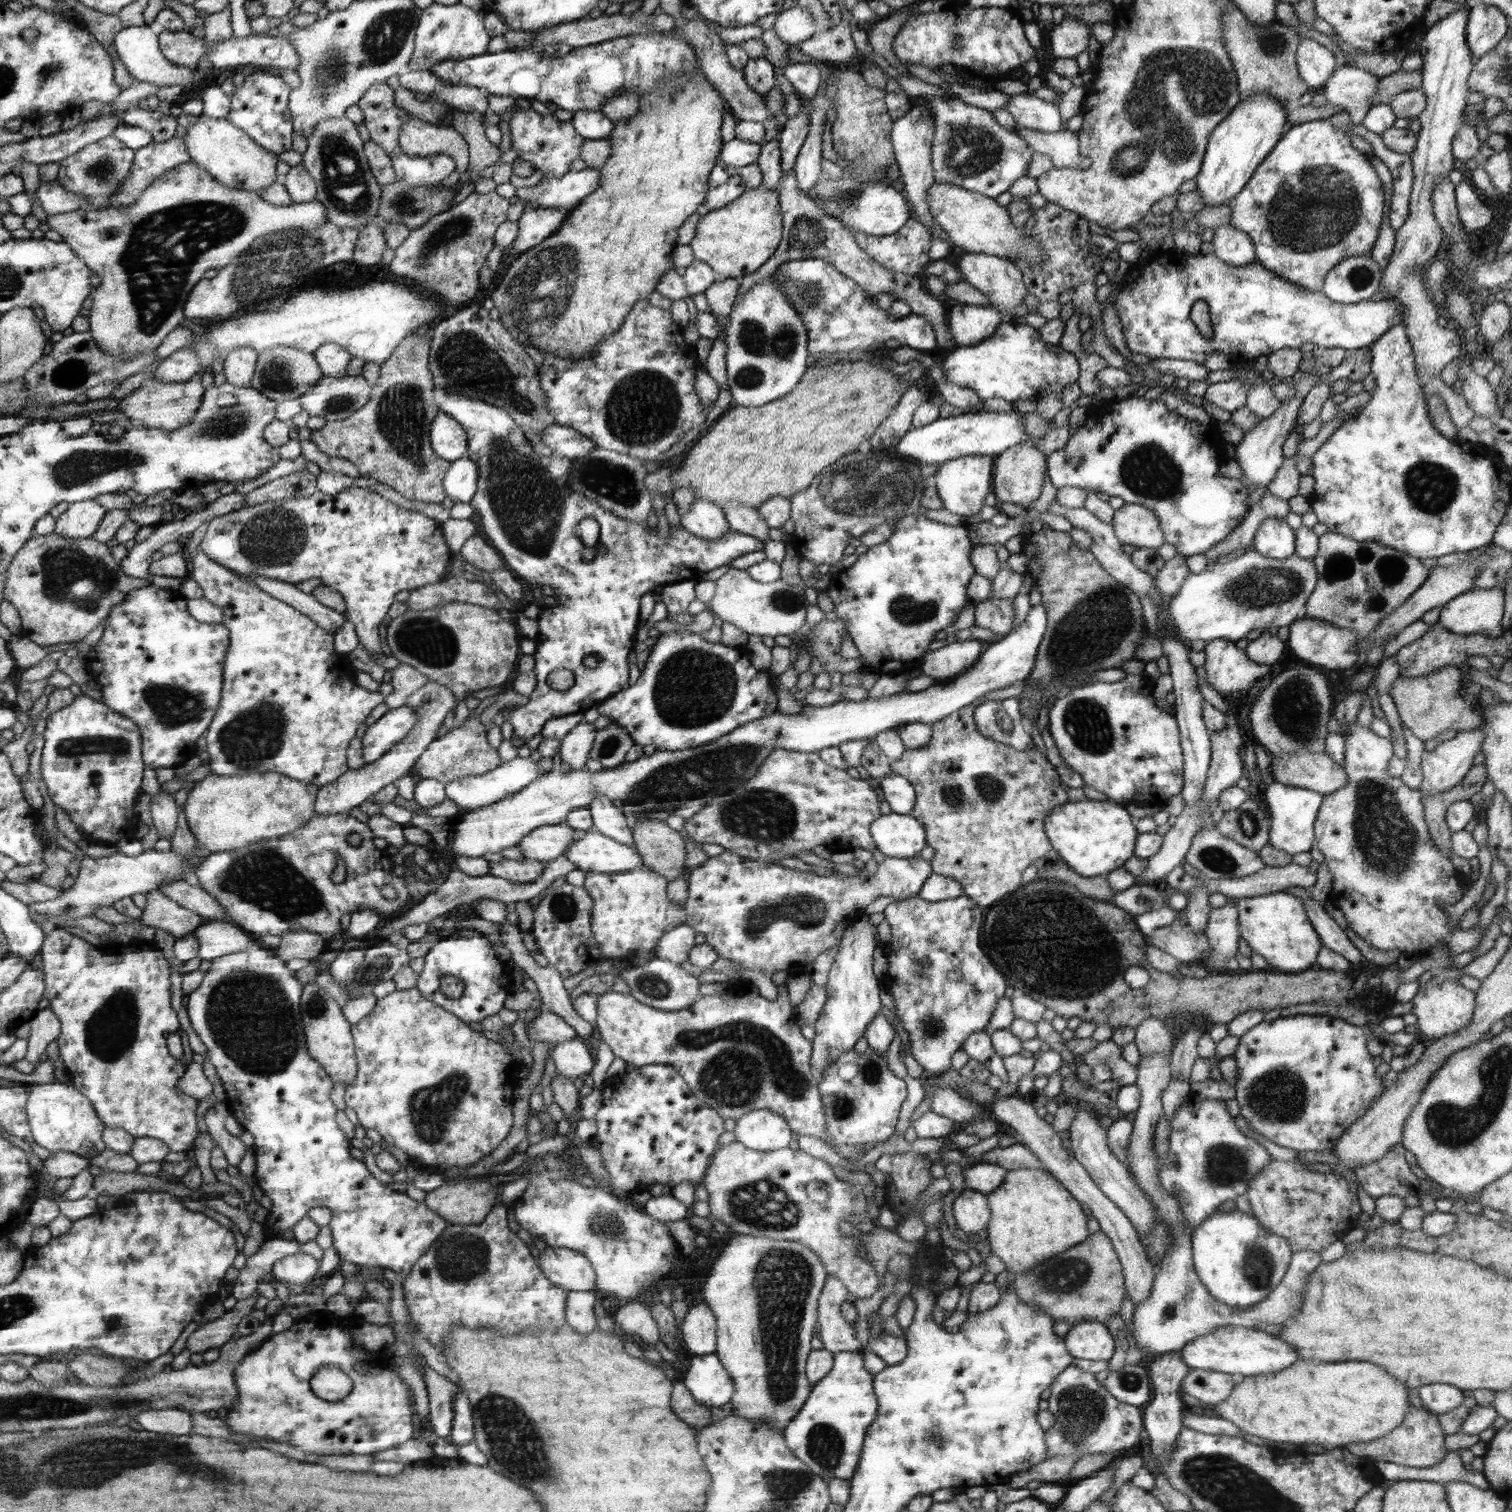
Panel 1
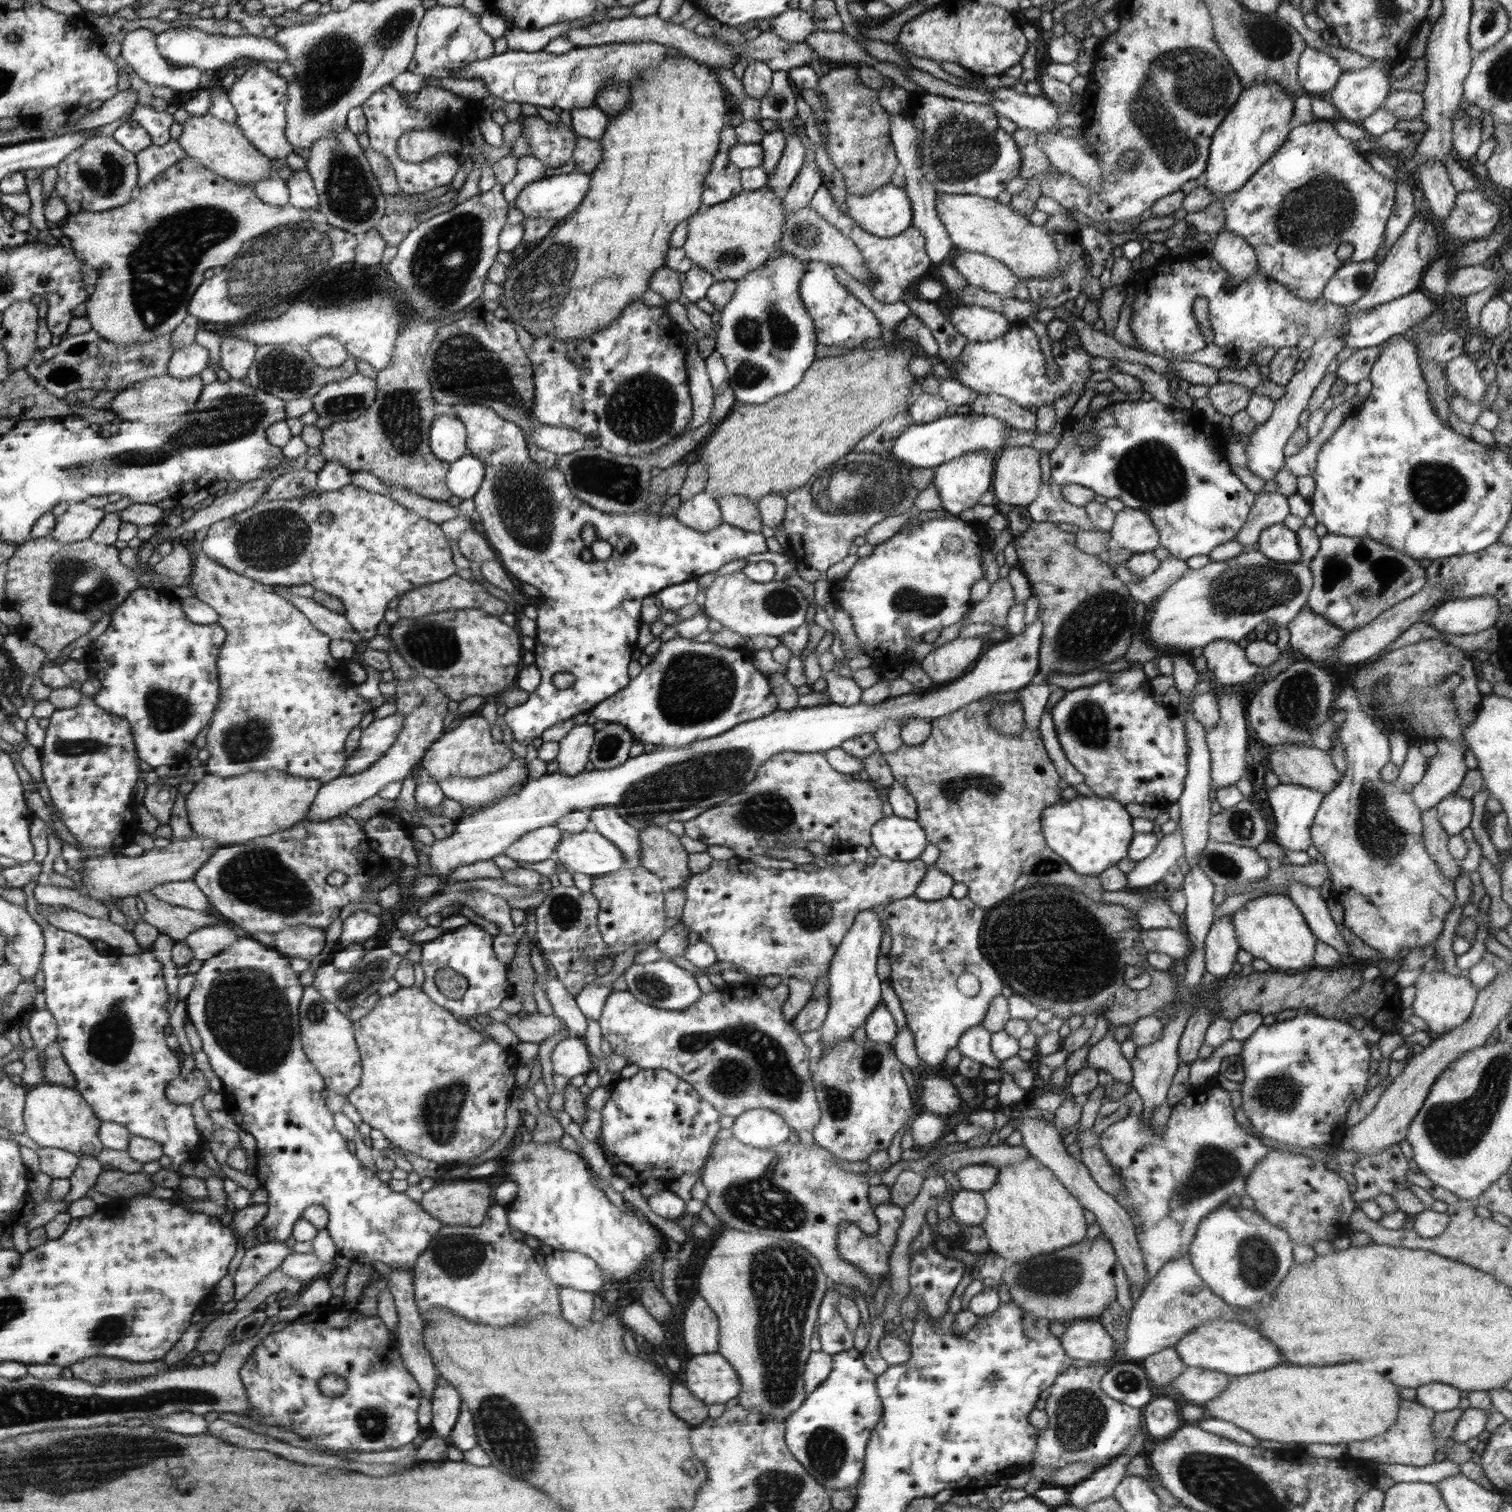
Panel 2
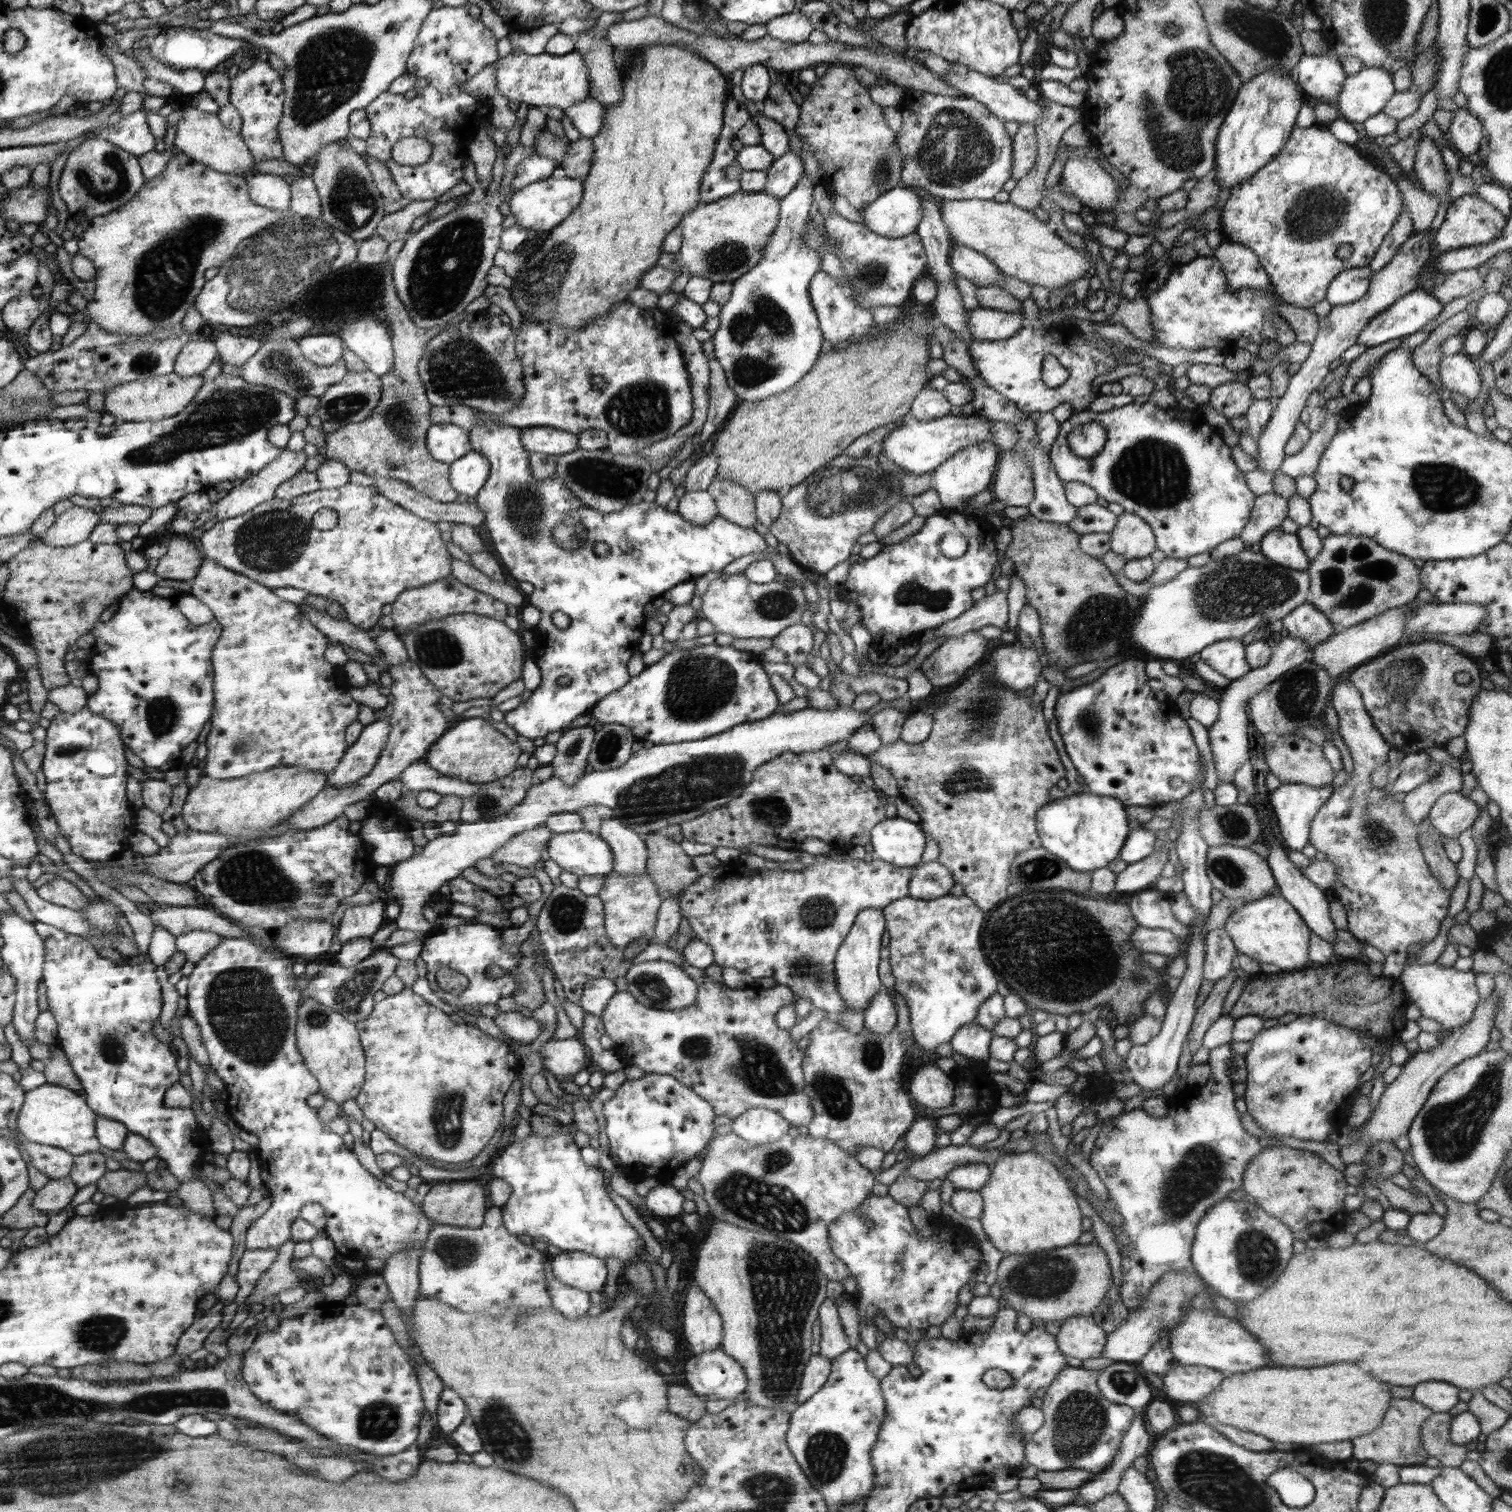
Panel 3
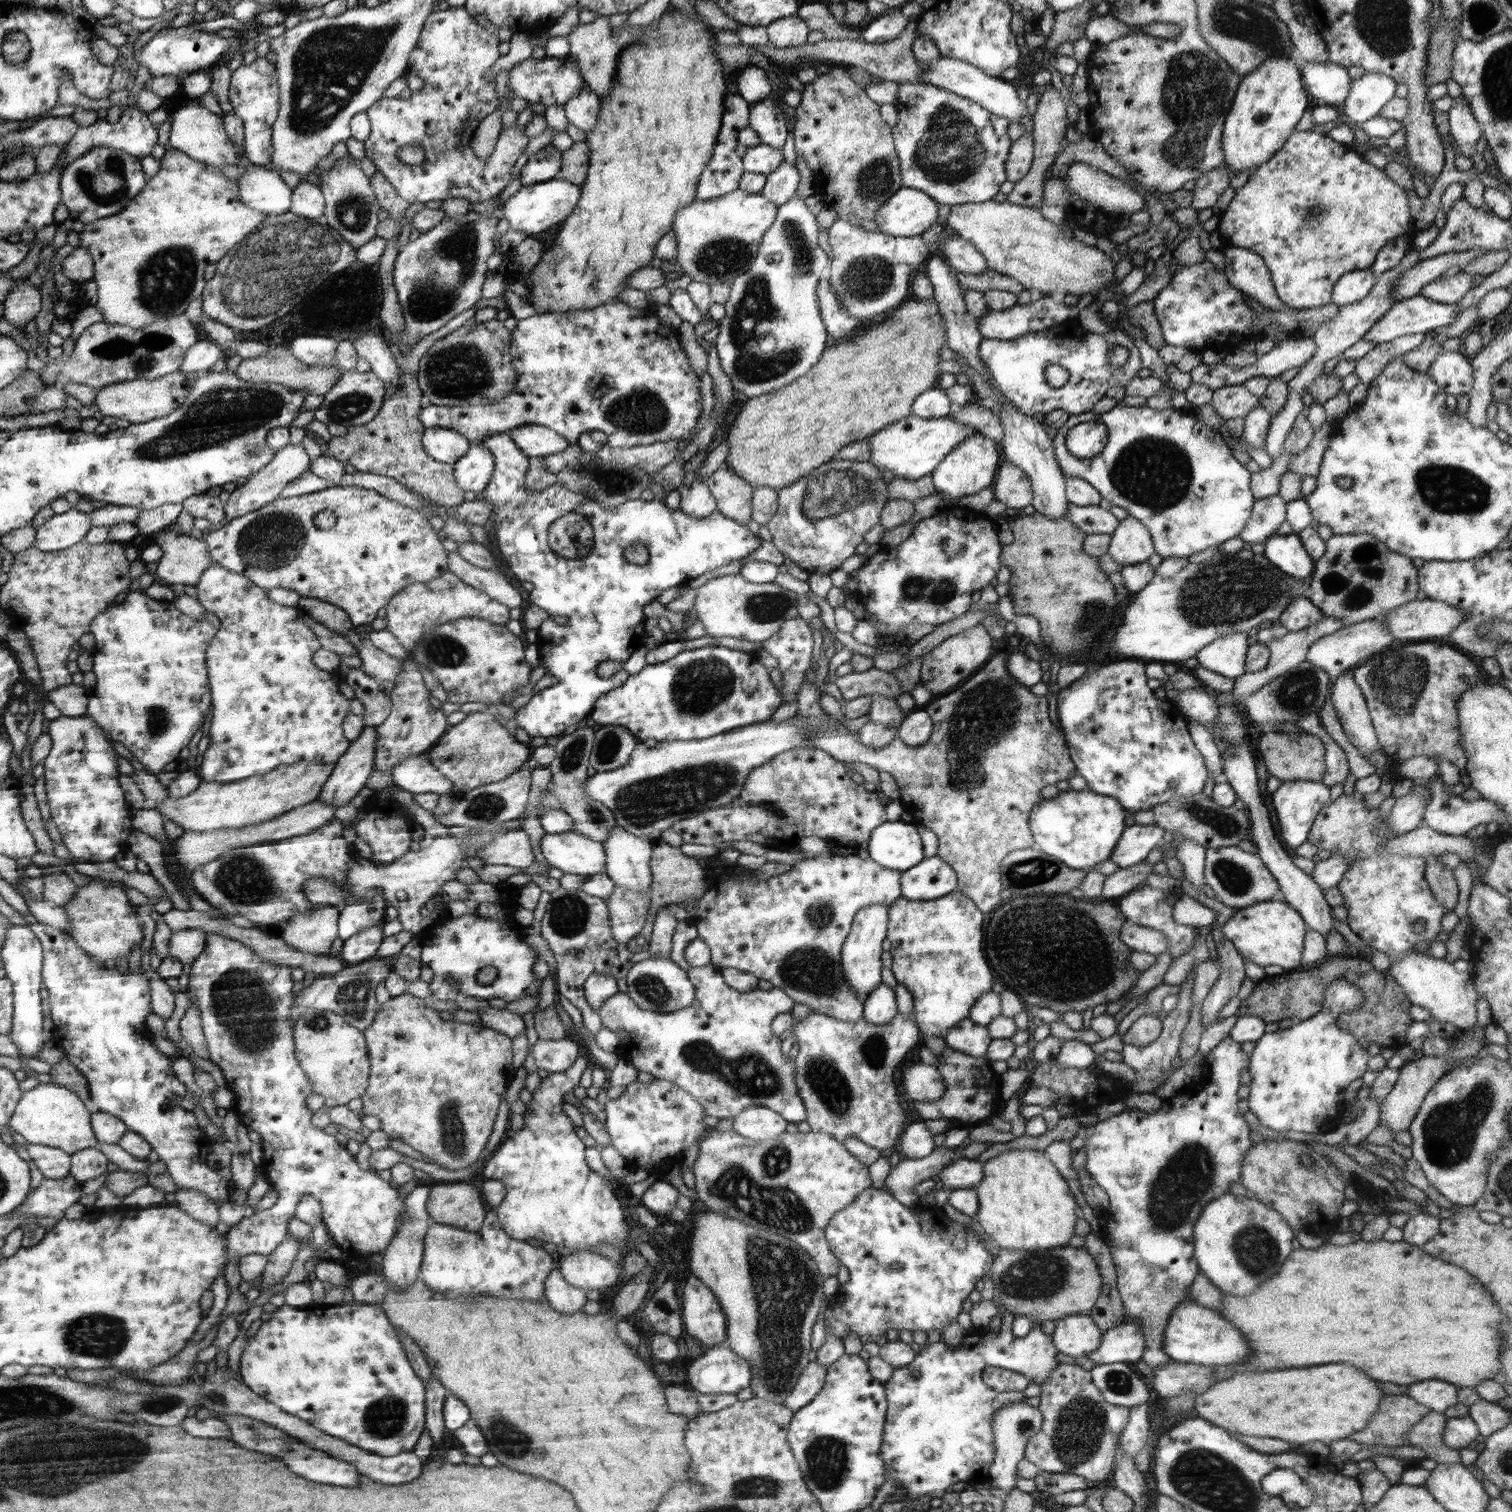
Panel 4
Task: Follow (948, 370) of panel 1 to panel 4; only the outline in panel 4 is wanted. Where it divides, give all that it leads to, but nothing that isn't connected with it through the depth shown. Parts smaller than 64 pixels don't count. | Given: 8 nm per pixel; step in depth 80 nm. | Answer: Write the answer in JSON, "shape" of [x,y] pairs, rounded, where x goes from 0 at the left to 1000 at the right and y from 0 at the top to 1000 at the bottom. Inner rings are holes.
{"shape":[[[712,210],[705,211],[703,214],[695,216],[690,219],[677,220],[671,225],[649,224],[647,228],[647,236],[649,237],[651,242],[655,246],[659,258],[667,265],[669,265],[676,274],[682,276],[684,276],[685,274],[692,274],[698,271],[706,272],[708,274],[721,272],[724,268],[731,262],[733,257],[736,255],[743,256],[747,251],[749,251],[753,247],[753,245],[755,243],[753,231],[746,222],[743,222],[739,218],[731,221],[721,220],[714,216]],[[737,229],[741,229],[747,233],[746,238],[742,242],[737,243],[732,237],[733,231],[735,231]],[[696,240],[703,242],[707,246],[706,253],[701,257],[696,257],[691,252],[690,243]]]}

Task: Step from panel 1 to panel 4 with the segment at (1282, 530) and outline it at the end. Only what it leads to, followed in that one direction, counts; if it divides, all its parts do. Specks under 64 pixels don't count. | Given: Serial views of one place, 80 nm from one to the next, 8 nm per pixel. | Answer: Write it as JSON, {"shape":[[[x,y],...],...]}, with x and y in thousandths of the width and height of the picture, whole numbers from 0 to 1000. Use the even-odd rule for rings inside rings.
{"shape":[[[843,353],[836,360],[835,368],[847,378],[866,384],[870,370],[865,367],[858,353]]]}

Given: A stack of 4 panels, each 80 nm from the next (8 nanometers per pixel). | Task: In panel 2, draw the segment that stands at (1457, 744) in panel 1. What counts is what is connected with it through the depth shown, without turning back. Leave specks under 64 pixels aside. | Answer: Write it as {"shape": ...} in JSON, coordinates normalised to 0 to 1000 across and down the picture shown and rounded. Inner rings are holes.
{"shape":[[[952,488],[948,493],[948,500],[944,501],[944,507],[940,517],[935,519],[933,524],[940,537],[951,532],[958,526],[964,524],[972,510],[968,505],[969,497],[972,495],[970,489],[966,492]]]}

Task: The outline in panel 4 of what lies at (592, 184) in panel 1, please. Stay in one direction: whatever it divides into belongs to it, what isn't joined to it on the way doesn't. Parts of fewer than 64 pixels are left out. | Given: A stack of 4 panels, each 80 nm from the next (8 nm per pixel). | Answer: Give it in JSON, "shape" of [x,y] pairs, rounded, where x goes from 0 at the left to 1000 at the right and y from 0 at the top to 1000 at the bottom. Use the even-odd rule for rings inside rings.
{"shape":[[[368,117],[361,120],[345,123],[339,130],[333,134],[333,143],[337,151],[352,156],[372,147],[378,142],[385,129],[385,124],[376,119]]]}

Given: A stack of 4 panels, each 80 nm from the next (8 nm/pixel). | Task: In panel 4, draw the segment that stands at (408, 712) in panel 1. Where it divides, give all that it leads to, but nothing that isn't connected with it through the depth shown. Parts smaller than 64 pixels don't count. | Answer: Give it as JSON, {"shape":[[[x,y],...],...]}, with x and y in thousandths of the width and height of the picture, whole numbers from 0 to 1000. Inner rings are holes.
{"shape":[[[241,480],[238,487],[221,506],[218,515],[211,526],[212,530],[224,533],[230,532],[245,515],[249,505],[249,480]]]}

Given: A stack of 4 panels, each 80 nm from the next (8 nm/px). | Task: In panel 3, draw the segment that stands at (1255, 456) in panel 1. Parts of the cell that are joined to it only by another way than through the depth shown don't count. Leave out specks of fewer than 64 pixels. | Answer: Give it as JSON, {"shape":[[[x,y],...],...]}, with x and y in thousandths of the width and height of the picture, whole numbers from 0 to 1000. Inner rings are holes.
{"shape":[[[934,153],[934,155],[925,164],[921,172],[910,180],[906,185],[905,193],[895,201],[881,203],[880,206],[872,211],[872,219],[867,228],[865,237],[860,241],[856,248],[853,250],[851,259],[843,266],[841,275],[836,282],[835,286],[831,290],[832,303],[831,310],[837,312],[847,312],[848,305],[851,303],[850,295],[855,288],[856,282],[860,279],[860,272],[864,269],[866,261],[872,259],[876,249],[880,246],[878,242],[888,233],[897,227],[899,219],[913,206],[920,204],[926,198],[937,190],[937,185],[940,179],[947,171],[947,155],[944,157],[944,153]]]}

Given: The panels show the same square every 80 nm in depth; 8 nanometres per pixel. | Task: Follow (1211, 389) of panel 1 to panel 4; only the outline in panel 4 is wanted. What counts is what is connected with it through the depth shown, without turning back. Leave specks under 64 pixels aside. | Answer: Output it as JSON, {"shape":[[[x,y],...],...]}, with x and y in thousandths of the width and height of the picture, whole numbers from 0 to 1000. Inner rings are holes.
{"shape":[[[819,254],[804,258],[801,267],[808,276],[817,277],[823,276],[829,270],[831,270],[833,264],[822,254]]]}

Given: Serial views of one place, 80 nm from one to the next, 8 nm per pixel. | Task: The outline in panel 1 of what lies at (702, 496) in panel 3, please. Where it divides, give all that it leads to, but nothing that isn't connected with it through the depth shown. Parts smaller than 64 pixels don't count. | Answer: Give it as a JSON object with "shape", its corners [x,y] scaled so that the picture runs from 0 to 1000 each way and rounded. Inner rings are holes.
{"shape":[[[460,330],[455,339],[450,341],[450,347],[455,352],[472,358],[483,351],[483,345],[478,336],[470,331]]]}

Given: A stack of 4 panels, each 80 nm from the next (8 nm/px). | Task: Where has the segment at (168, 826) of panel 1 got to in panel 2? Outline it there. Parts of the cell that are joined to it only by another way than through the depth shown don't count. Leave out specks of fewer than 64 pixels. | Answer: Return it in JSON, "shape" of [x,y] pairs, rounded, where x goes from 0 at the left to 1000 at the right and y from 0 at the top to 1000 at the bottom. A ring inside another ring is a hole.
{"shape":[[[99,519],[97,520],[94,531],[106,546],[112,545],[117,524],[118,521],[112,519]]]}

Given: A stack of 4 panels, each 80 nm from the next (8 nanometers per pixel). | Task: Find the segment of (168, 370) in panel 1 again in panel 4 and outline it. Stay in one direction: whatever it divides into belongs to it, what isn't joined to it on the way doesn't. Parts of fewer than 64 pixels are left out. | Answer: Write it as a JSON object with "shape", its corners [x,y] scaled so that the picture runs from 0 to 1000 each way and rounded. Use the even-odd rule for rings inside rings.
{"shape":[[[137,224],[127,227],[126,230],[124,230],[119,246],[121,246],[125,249],[130,247],[134,247],[139,245],[139,243],[146,237],[149,237],[149,232],[147,231],[143,226]]]}

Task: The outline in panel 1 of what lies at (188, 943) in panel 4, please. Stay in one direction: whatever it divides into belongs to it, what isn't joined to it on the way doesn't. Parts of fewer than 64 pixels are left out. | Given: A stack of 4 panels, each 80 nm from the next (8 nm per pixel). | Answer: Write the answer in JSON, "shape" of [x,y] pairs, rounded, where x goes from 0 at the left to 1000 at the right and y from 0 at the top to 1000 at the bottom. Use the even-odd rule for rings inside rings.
{"shape":[[[137,608],[130,614],[128,618],[132,623],[132,633],[135,635],[160,630],[170,621],[156,611],[148,609]]]}

